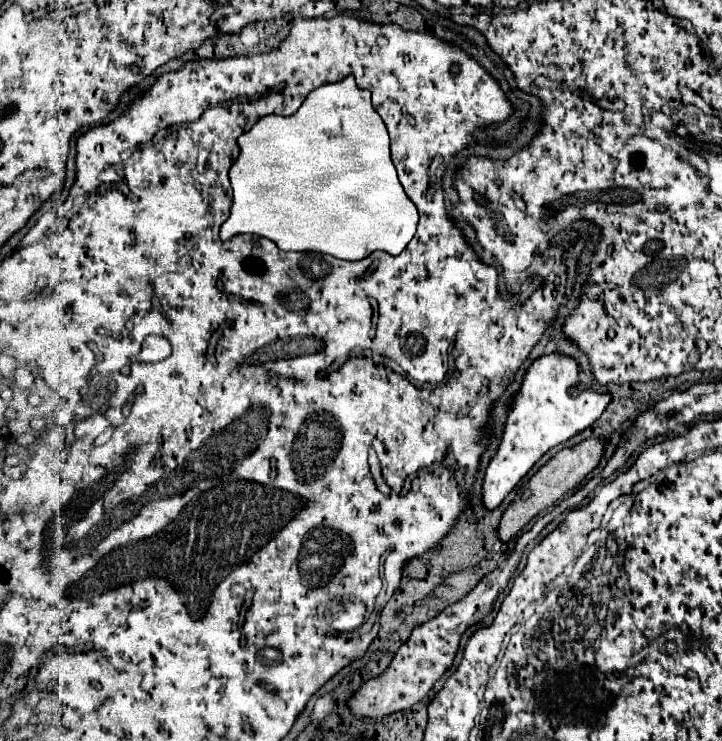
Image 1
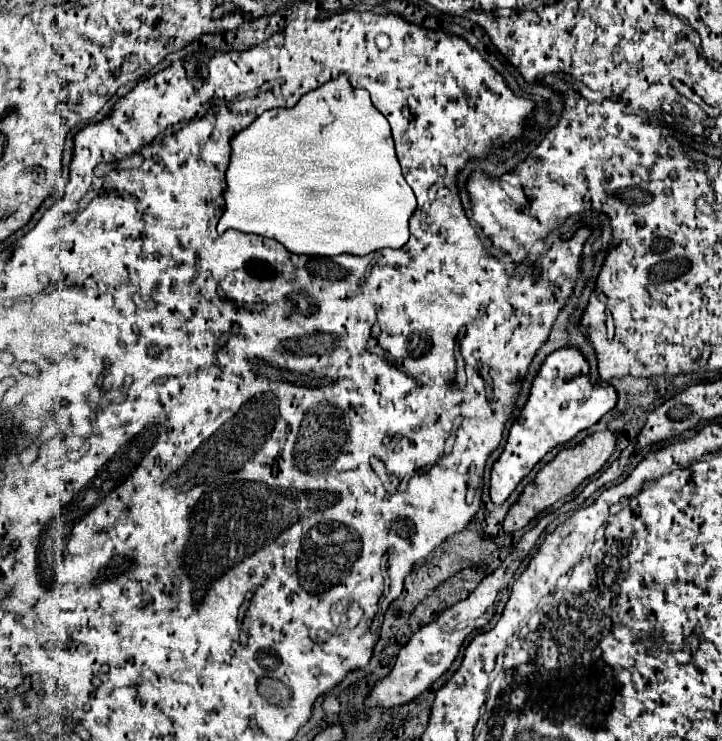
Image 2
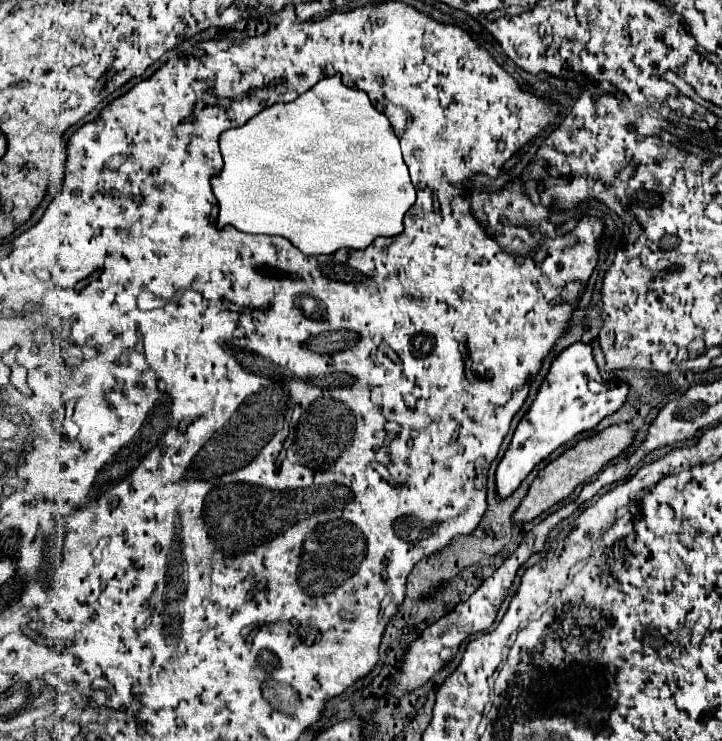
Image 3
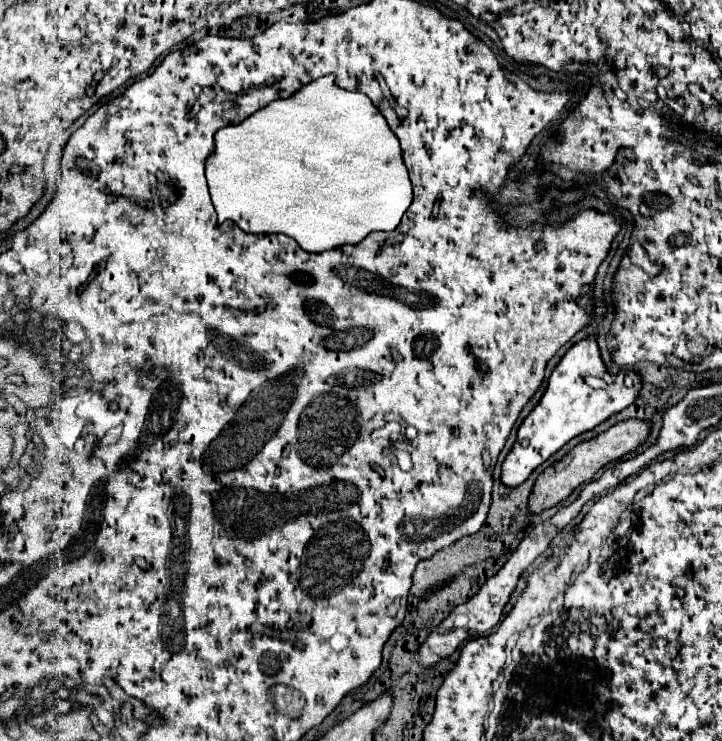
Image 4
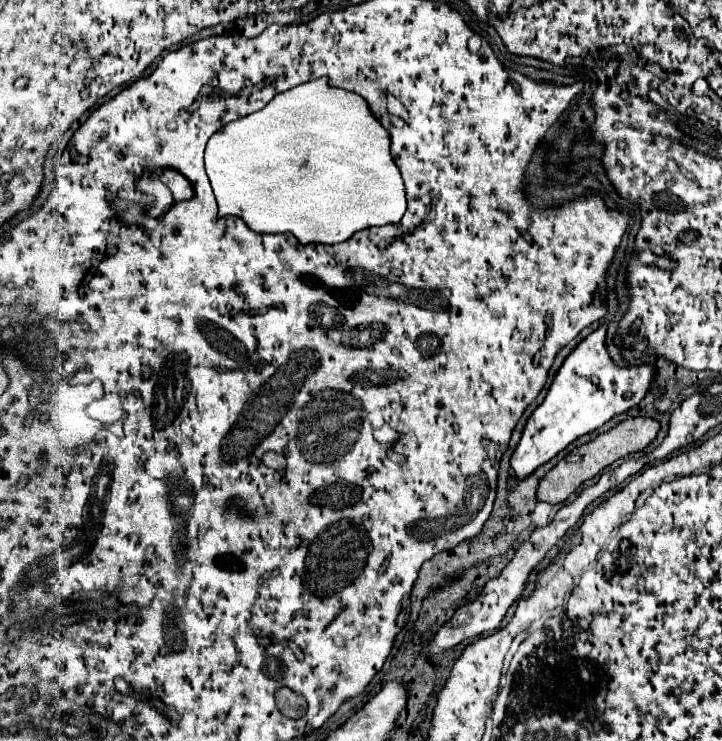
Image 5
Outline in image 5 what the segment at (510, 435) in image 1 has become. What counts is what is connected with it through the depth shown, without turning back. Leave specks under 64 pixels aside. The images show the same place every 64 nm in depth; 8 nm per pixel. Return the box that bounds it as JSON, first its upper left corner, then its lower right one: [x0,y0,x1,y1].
[510,324,656,478]

